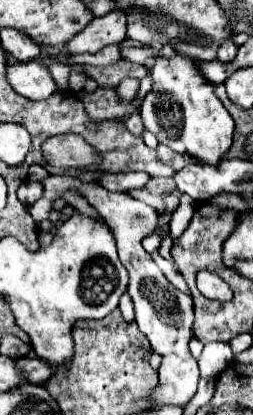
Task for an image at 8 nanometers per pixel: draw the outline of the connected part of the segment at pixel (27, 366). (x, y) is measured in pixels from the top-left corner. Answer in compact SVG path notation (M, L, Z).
M21 358L17 360L17 366L27 374L31 384L43 384L53 374L51 366L47 362L41 362L41 358Z

